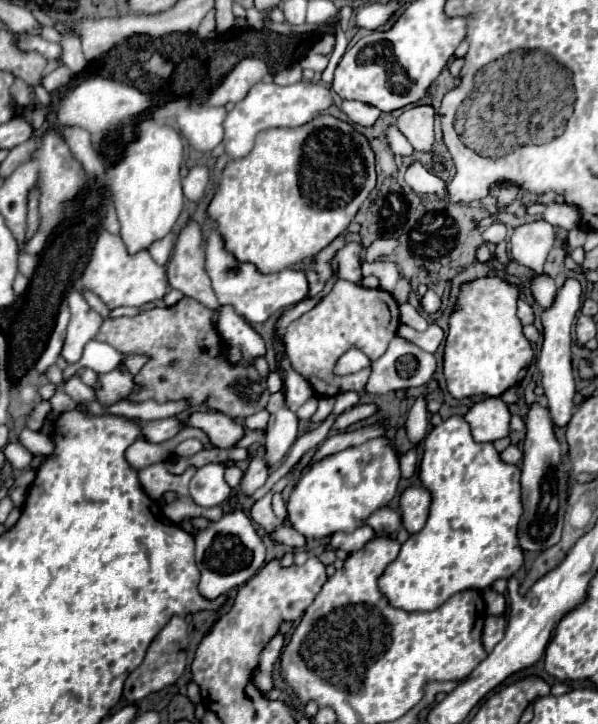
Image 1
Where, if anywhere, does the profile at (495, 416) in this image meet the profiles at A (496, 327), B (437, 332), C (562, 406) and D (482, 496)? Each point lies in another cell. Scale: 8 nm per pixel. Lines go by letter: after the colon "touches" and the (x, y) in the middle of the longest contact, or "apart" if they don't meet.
A: touches (491, 396)
B: apart
C: apart
D: touches (471, 433)

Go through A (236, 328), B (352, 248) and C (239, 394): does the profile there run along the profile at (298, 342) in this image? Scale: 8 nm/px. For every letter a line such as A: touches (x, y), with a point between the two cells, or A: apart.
A: apart
B: touches (349, 280)
C: apart

